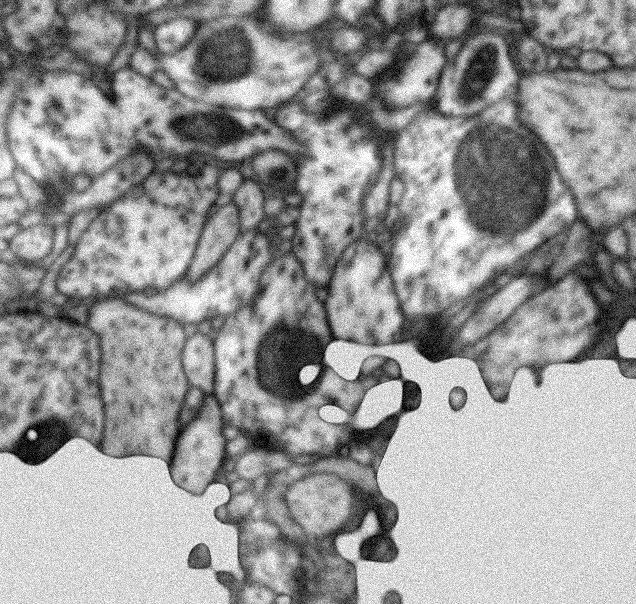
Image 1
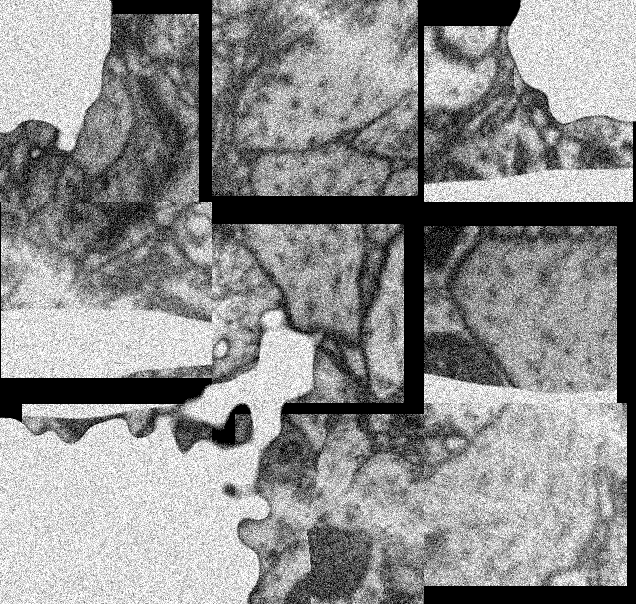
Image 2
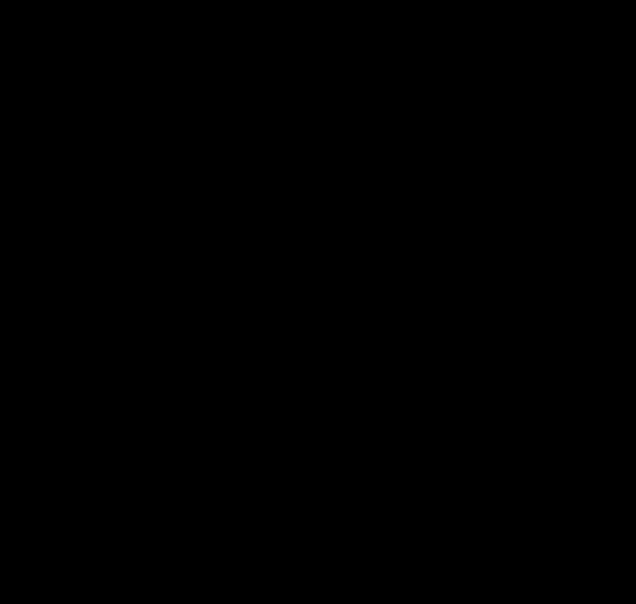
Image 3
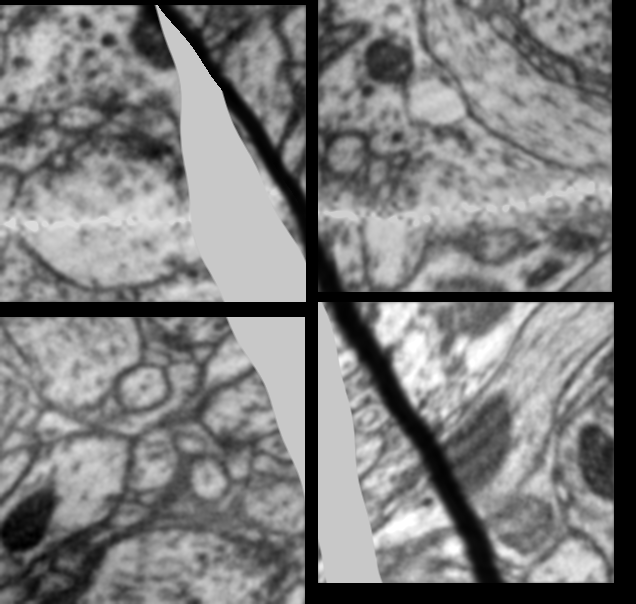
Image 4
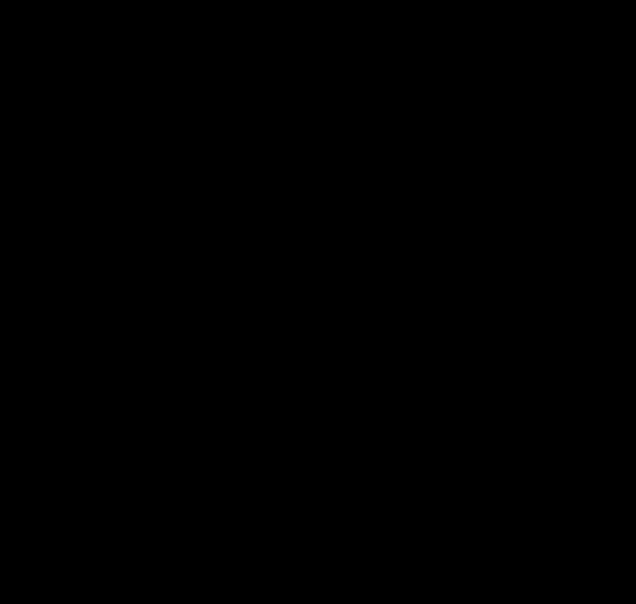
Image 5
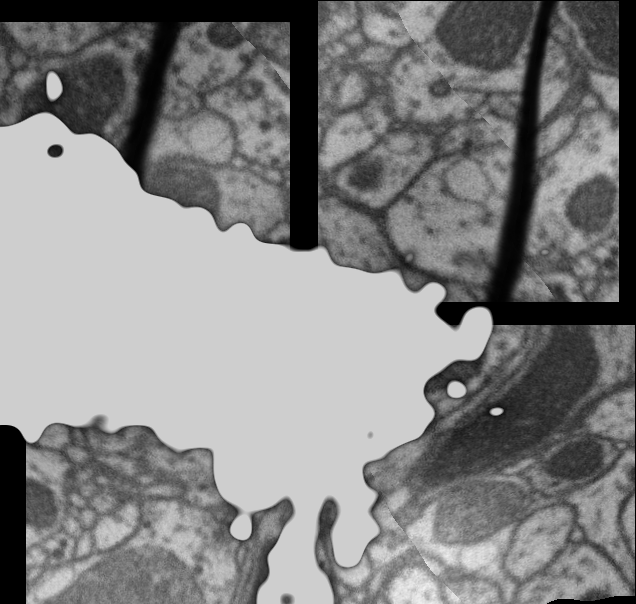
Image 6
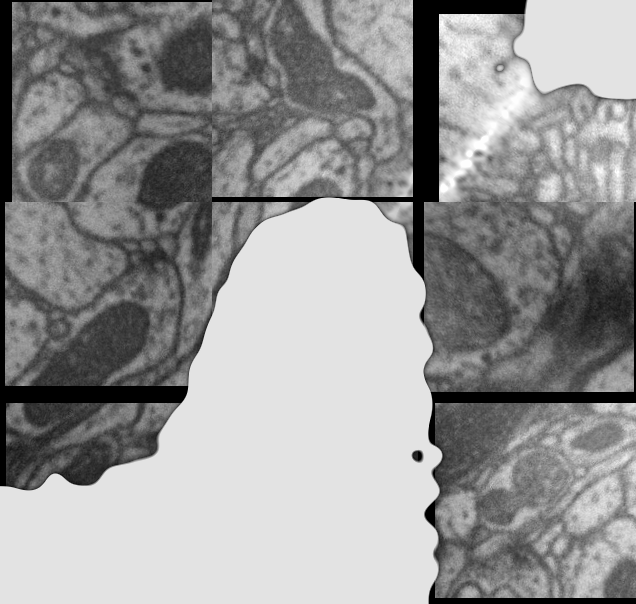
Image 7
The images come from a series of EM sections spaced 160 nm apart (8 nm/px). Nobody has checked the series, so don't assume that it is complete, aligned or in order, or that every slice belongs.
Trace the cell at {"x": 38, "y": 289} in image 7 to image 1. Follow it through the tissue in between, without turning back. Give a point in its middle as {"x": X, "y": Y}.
{"x": 143, "y": 371}

